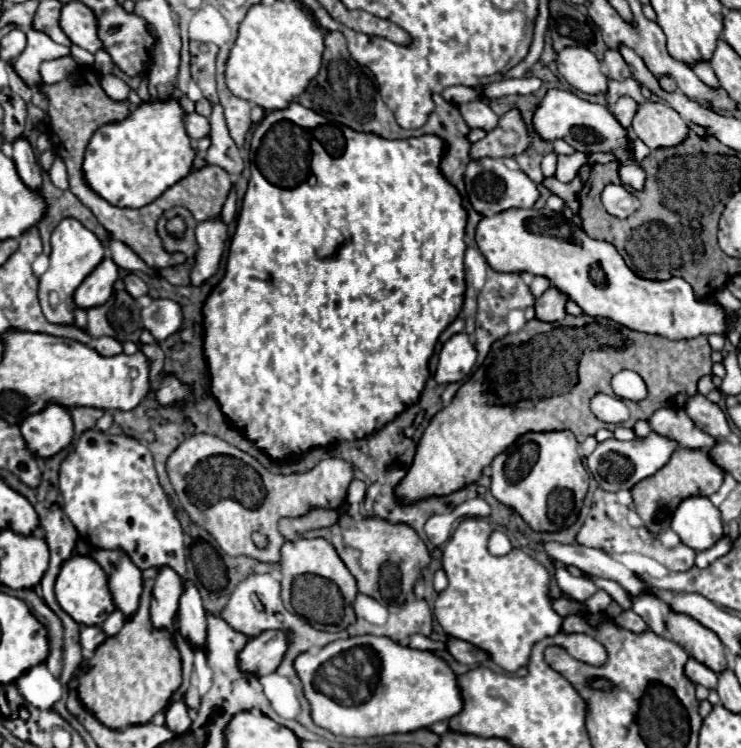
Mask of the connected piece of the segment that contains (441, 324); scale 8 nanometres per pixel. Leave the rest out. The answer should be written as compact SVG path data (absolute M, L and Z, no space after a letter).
M291 102L285 110L273 110L275 122L261 138L255 154L255 164L267 178L267 184L249 184L237 220L237 230L231 240L227 272L217 288L209 294L203 306L205 316L205 358L211 372L211 390L221 404L223 414L233 426L243 428L245 436L263 448L271 458L285 460L299 456L313 446L329 446L339 440L363 438L373 434L407 406L411 406L429 376L429 360L433 356L439 334L459 316L465 298L465 226L467 210L459 190L439 170L445 142L435 136L419 136L405 140L387 140L377 134L357 132L347 126L329 122L321 114Z

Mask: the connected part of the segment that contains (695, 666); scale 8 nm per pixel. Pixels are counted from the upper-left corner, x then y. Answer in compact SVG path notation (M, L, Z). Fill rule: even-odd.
M689 658L687 660L687 664L685 664L685 674L695 682L695 684L701 684L701 686L705 686L705 688L715 688L715 682L717 682L717 674L711 670L711 668L707 668L705 664L701 664L701 662L697 662L695 658Z

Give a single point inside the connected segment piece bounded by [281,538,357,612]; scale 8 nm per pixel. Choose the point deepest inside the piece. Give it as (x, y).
(299, 557)

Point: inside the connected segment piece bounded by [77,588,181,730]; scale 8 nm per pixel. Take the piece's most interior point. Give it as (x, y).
(132, 675)

